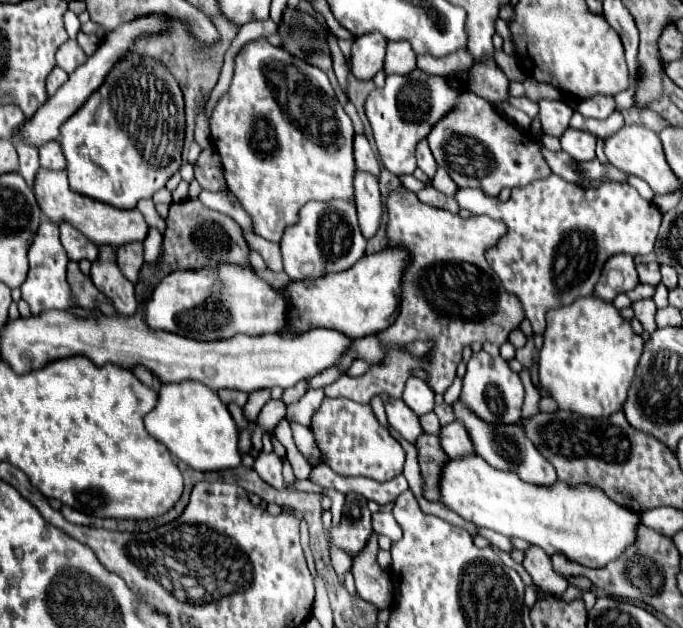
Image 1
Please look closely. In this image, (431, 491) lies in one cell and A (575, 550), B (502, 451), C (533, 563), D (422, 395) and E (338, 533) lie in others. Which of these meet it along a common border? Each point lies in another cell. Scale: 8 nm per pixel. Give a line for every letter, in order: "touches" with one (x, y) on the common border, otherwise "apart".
A: touches (439, 479)
B: apart
C: apart
D: apart
E: apart

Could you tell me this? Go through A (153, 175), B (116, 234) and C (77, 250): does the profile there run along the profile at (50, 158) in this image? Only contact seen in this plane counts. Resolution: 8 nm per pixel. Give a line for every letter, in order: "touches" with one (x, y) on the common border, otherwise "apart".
A: touches (62, 153)
B: touches (52, 170)
C: apart

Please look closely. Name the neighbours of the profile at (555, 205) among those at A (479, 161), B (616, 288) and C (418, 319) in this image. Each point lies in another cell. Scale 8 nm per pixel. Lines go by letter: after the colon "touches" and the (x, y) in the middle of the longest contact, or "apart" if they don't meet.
A: touches (478, 187)
B: touches (605, 262)
C: touches (491, 265)

